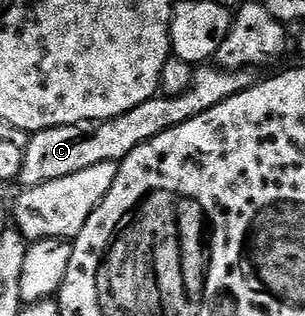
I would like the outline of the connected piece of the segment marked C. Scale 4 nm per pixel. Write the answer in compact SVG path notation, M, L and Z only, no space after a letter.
M201 64L194 69L191 88L187 88L183 96L155 96L131 108L131 112L118 118L109 118L106 122L83 122L80 126L40 130L30 137L25 146L20 185L28 188L47 184L51 180L63 180L63 176L75 176L75 172L83 172L83 168L91 168L104 162L120 164L128 154L135 152L135 148L139 148L139 144L207 112L207 108L215 108L215 104L254 85L253 74L252 69L222 70L216 64Z

